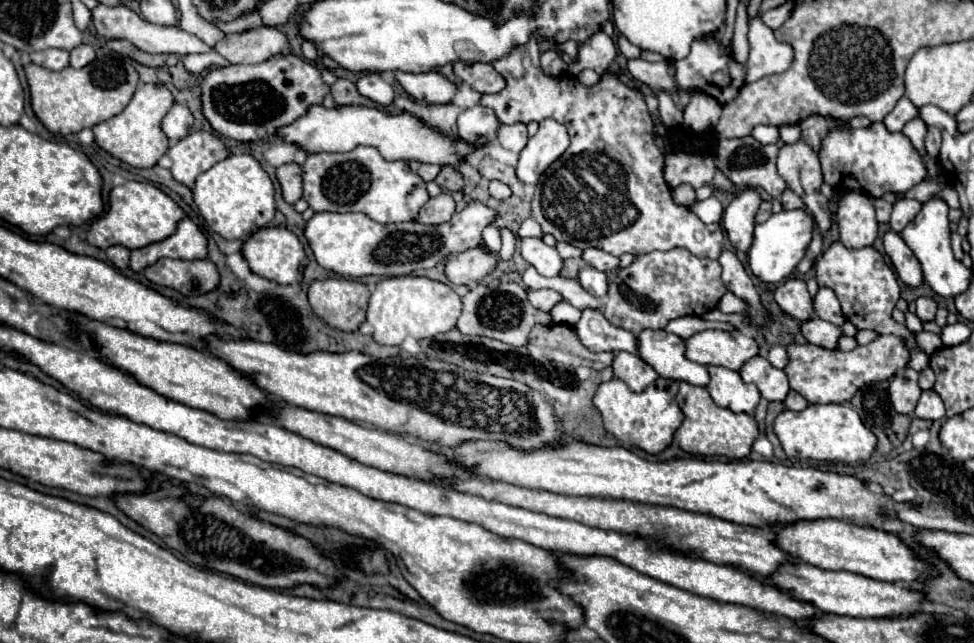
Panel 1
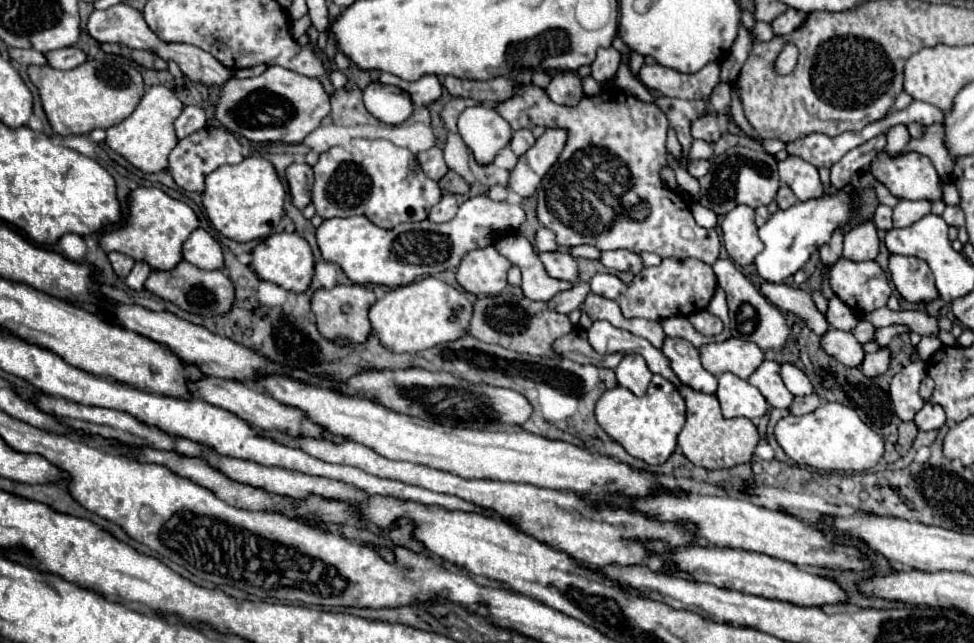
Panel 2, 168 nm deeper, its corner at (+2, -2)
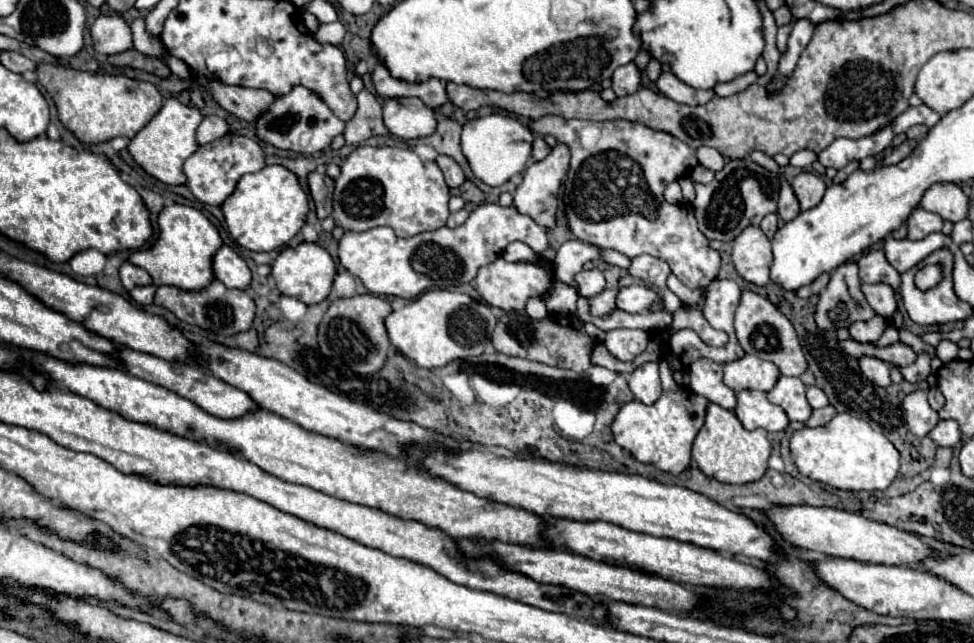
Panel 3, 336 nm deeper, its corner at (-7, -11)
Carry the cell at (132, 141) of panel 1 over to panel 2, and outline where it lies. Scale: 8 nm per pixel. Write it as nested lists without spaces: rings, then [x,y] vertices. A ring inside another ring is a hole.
[[[151,86],[145,90],[141,102],[137,104],[135,112],[129,118],[105,130],[107,134],[105,144],[117,154],[121,154],[129,164],[139,168],[141,172],[147,172],[147,174],[161,172],[167,168],[167,156],[177,144],[173,120],[181,114],[181,110],[183,110],[183,104],[175,96],[175,92],[171,92],[165,86]]]

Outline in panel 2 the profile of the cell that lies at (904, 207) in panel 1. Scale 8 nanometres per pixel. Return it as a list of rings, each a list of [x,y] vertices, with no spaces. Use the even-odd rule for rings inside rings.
[[[899,200],[899,204],[893,208],[893,226],[905,228],[923,218],[931,212],[929,200]]]

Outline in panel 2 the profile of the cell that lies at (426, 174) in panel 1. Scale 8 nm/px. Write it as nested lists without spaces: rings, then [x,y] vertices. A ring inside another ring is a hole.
[[[429,148],[425,152],[419,152],[417,154],[417,160],[425,172],[425,176],[429,176],[431,180],[441,180],[445,176],[445,172],[449,170],[445,160],[443,160],[443,150],[441,148]]]

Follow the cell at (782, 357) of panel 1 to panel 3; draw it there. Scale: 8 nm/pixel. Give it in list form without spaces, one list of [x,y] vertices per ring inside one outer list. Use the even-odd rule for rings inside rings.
[[[808,387],[806,397],[808,397],[808,403],[812,405],[812,409],[820,409],[820,407],[826,407],[828,405],[826,393],[822,389],[818,389],[818,387]]]

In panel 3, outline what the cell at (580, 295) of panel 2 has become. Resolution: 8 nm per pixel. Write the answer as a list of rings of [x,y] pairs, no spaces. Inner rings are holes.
[[[618,289],[604,291],[604,293],[596,295],[596,297],[592,297],[590,299],[590,313],[596,315],[596,317],[610,315],[616,309],[616,295],[618,295]]]

